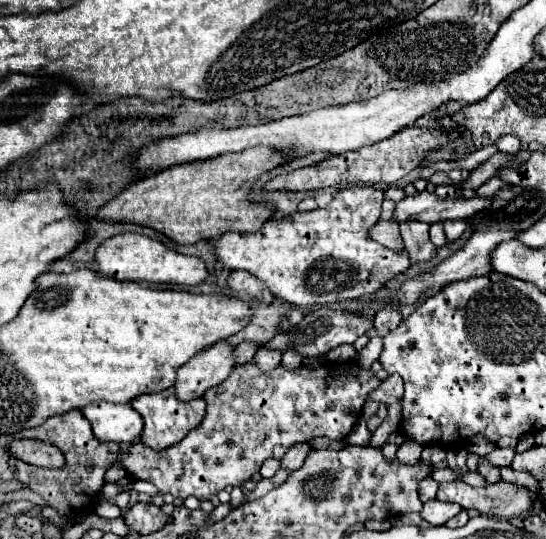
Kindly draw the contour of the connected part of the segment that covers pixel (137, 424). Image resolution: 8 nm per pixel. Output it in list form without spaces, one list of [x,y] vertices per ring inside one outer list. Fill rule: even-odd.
[[[97,401],[87,405],[83,415],[101,443],[133,443],[143,431],[143,419],[131,405]]]

